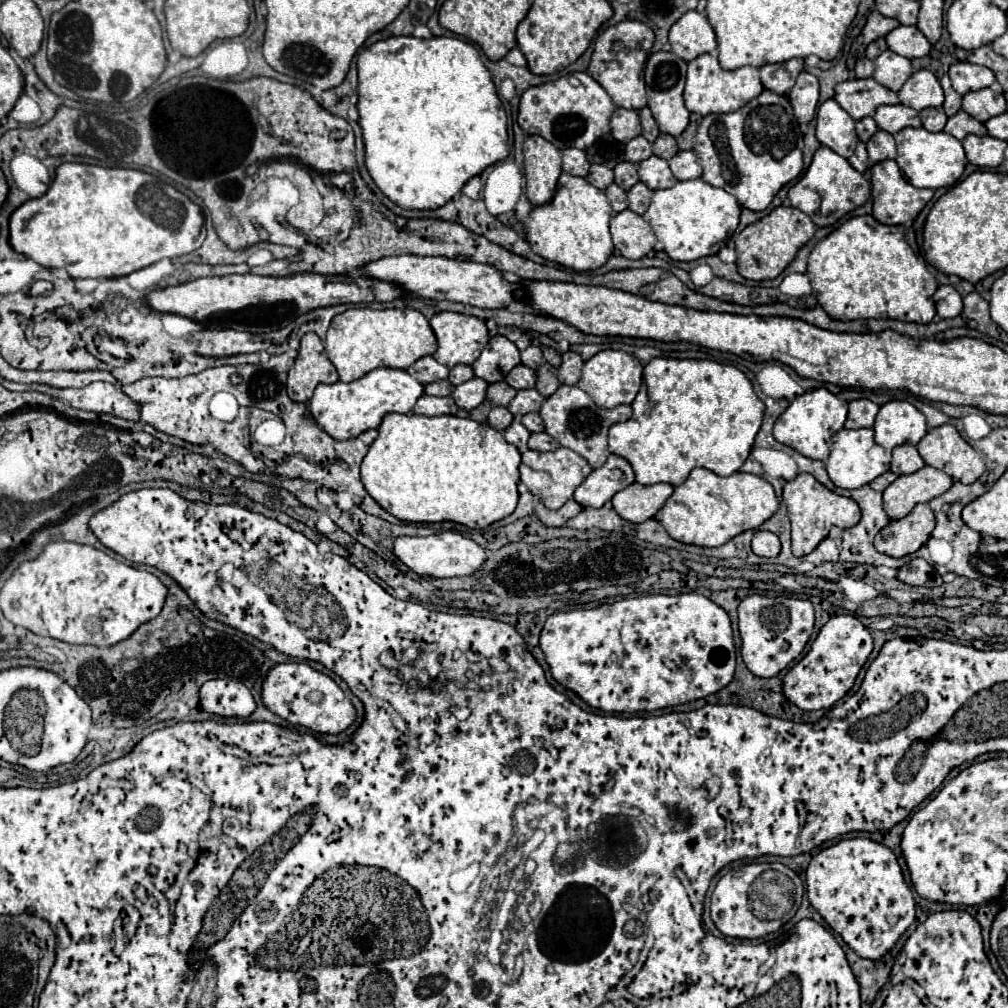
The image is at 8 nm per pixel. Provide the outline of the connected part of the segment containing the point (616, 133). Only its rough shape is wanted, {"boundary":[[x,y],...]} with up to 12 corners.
{"boundary":[[617,108],[611,116],[611,134],[629,142],[641,134],[639,114]]}

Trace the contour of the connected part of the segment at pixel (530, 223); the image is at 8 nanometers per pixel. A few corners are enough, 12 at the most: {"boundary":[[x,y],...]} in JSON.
{"boundary":[[563,172],[525,220],[545,260],[577,272],[613,254],[603,190]]}

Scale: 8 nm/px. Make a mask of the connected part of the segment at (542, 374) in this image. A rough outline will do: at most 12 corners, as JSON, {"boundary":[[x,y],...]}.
{"boundary":[[541,364],[537,370],[537,386],[545,398],[557,388],[557,368]]}

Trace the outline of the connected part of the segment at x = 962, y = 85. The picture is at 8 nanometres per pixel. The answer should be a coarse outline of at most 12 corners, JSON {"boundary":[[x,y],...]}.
{"boundary":[[955,62],[949,68],[959,94],[981,90],[995,82],[987,66]]}

